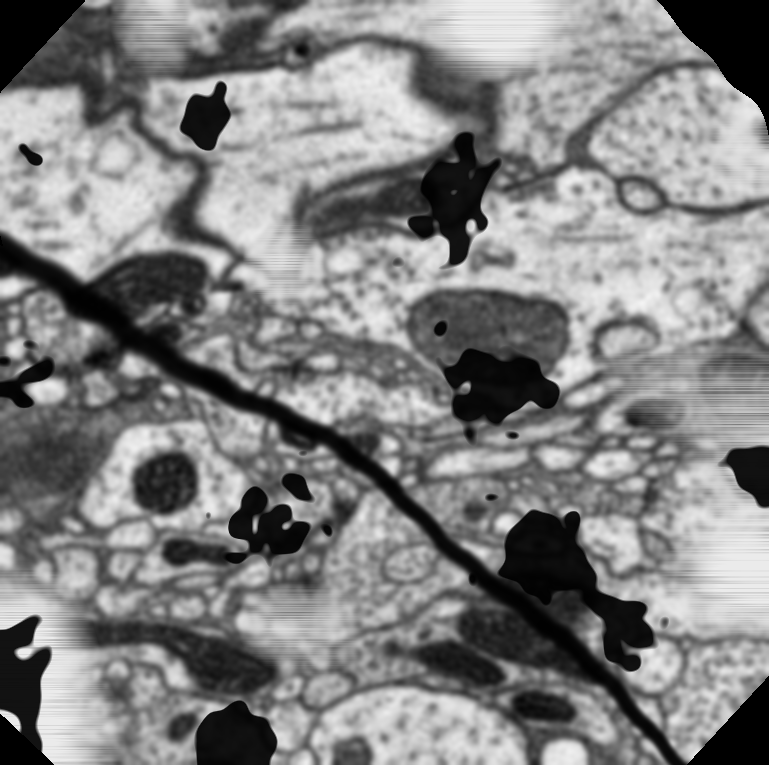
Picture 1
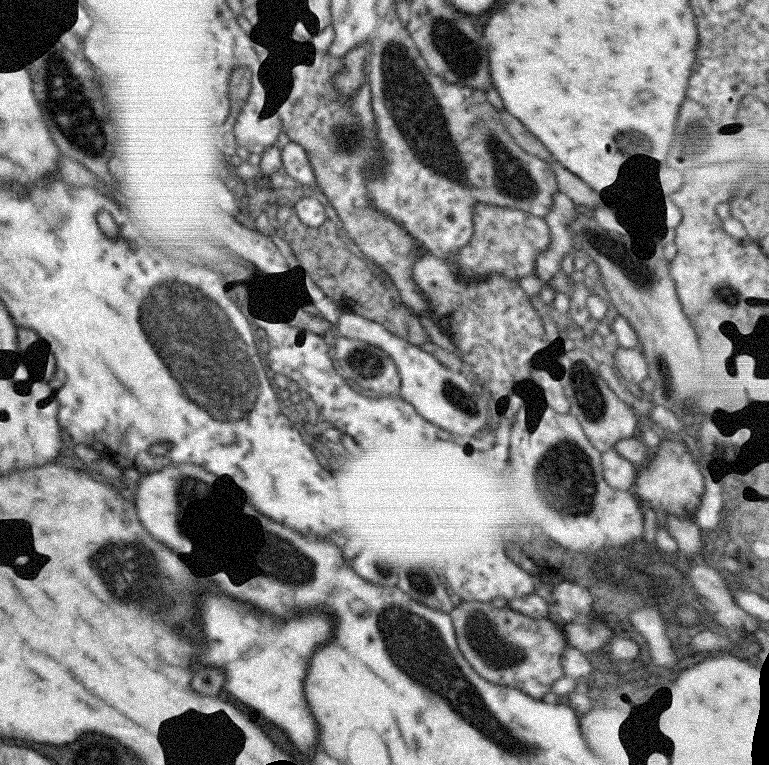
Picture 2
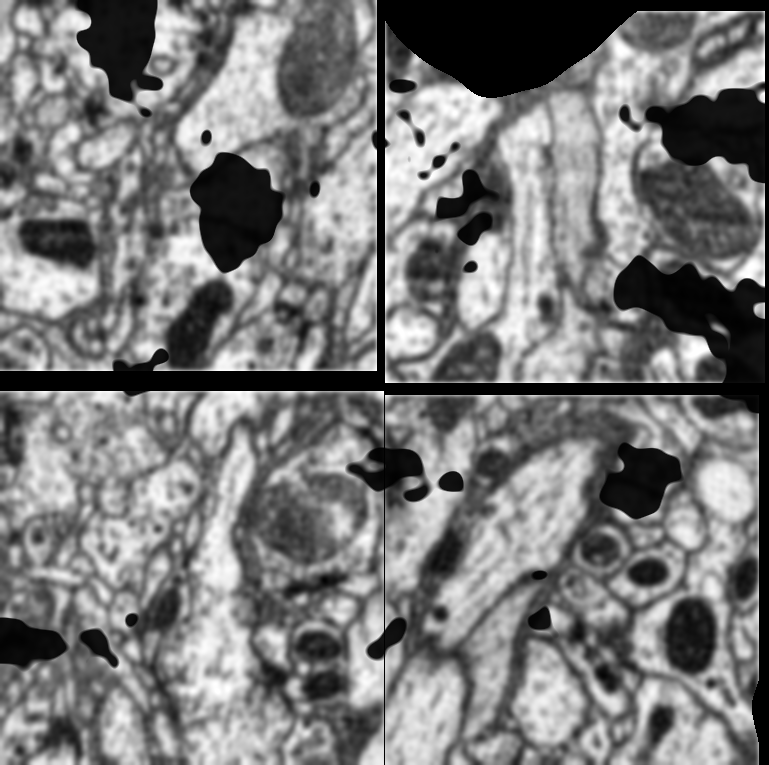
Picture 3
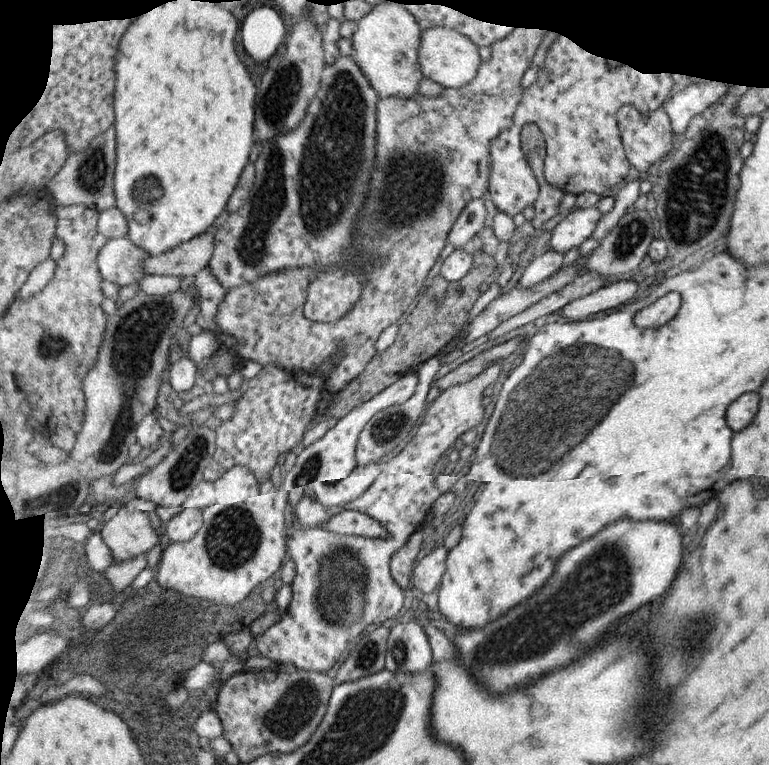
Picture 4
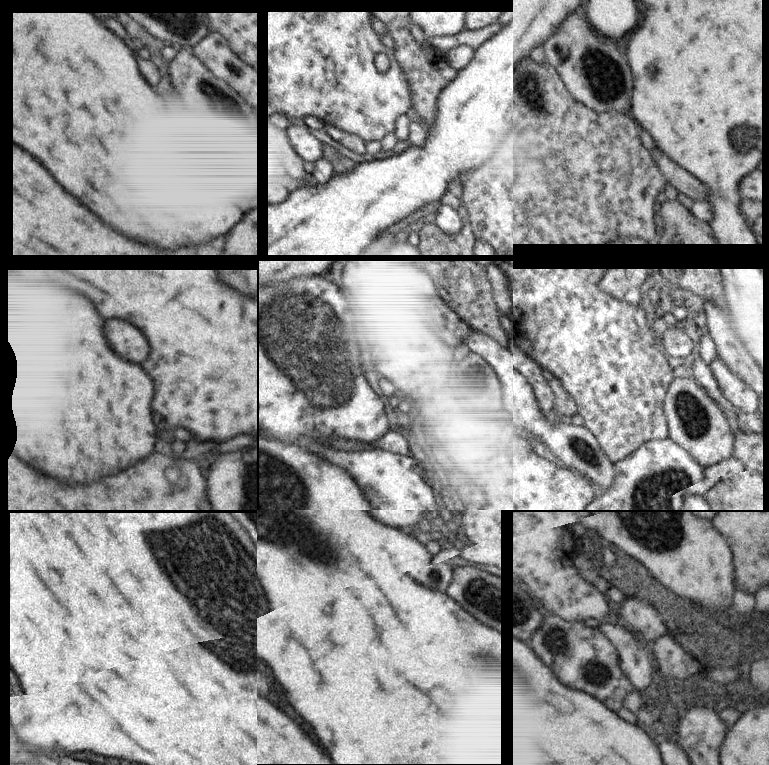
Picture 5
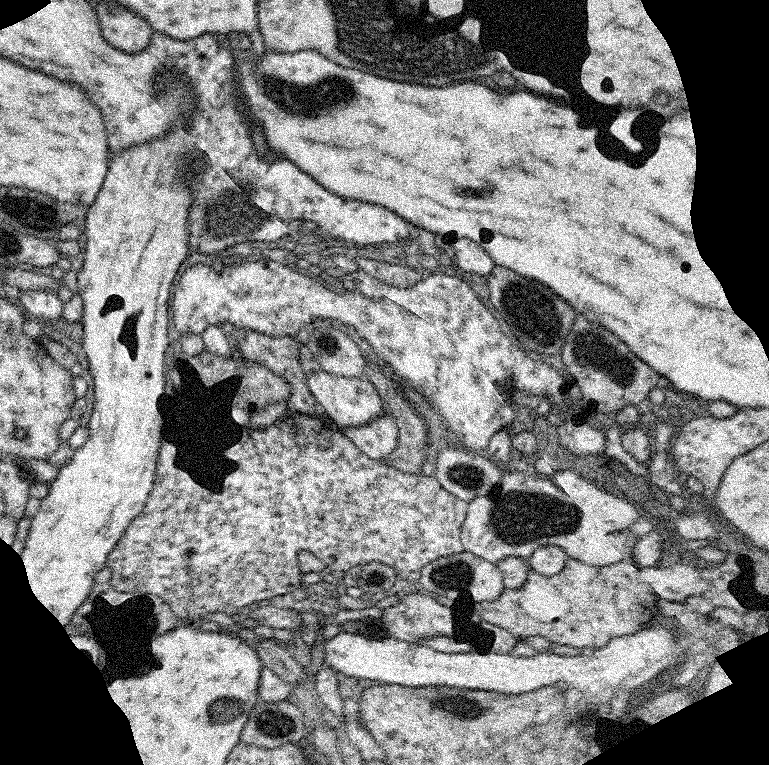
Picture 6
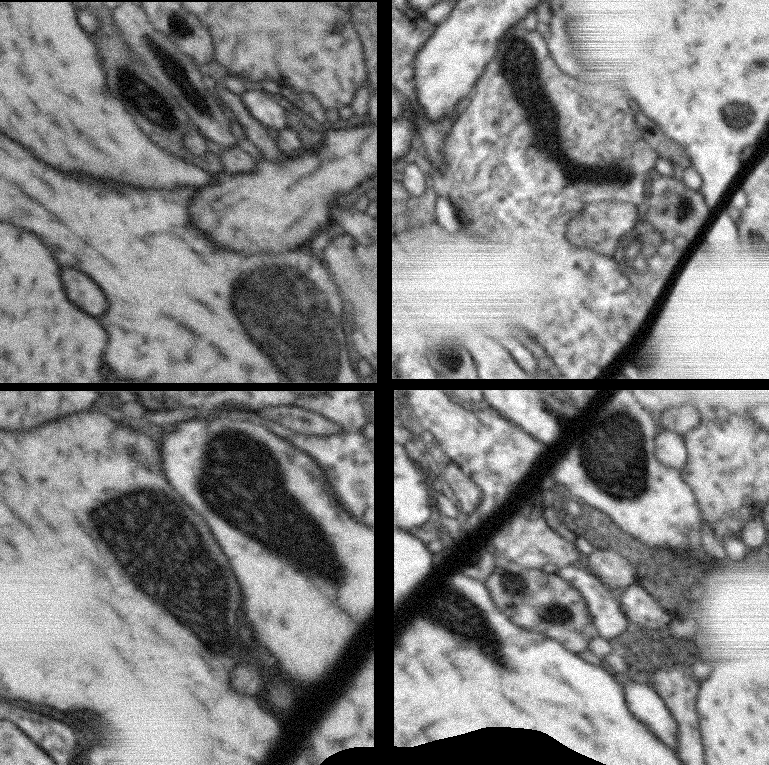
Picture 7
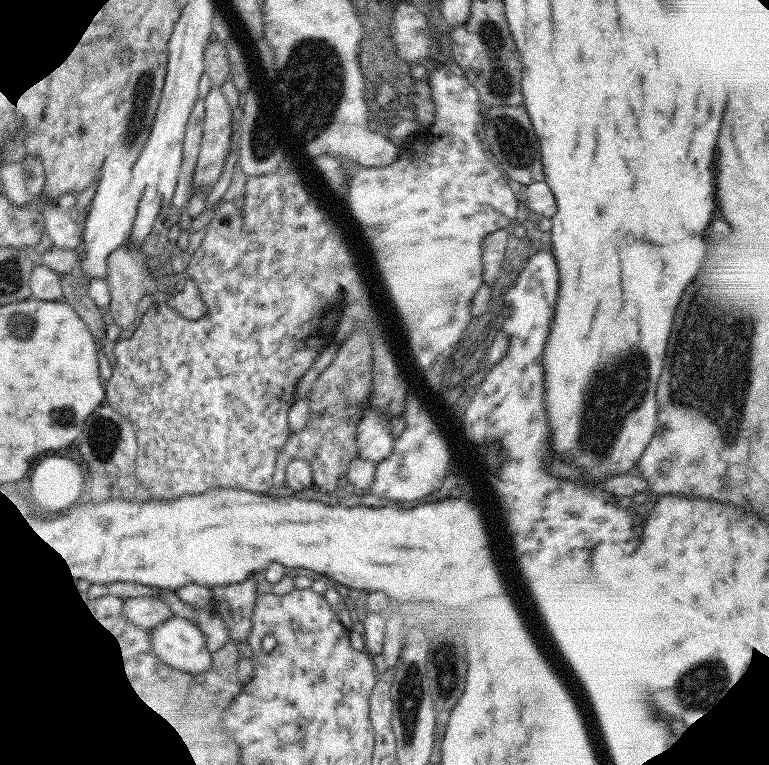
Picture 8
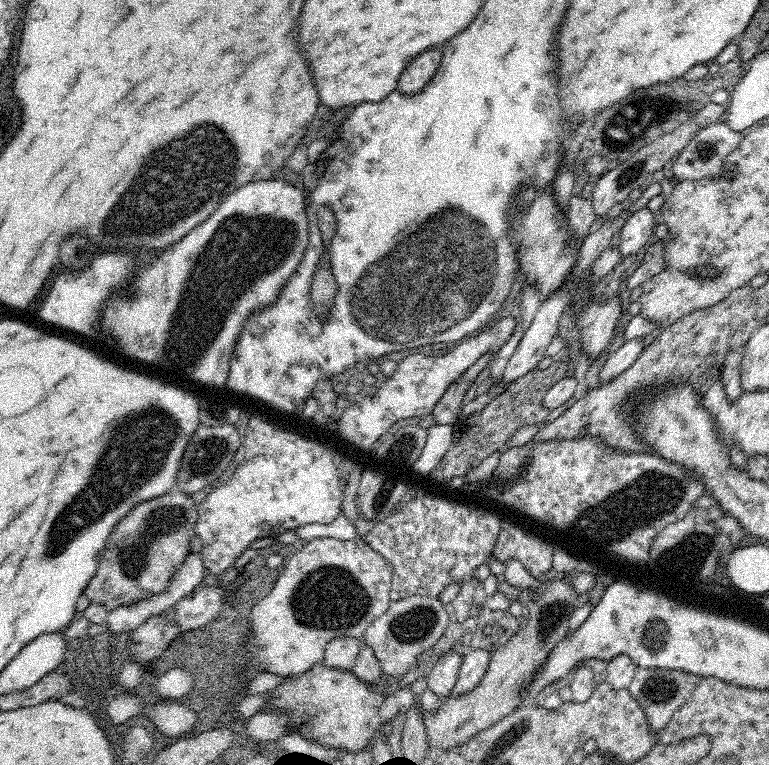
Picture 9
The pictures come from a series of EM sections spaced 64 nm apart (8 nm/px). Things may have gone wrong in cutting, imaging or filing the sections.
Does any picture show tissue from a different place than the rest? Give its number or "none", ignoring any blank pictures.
3

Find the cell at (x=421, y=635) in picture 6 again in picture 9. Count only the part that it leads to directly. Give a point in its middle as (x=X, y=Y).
(x=444, y=672)

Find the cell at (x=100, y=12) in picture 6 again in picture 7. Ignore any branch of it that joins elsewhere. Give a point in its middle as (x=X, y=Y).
(x=79, y=288)

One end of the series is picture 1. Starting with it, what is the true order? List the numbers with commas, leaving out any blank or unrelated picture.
1, 4, 2, 9, 7, 5, 8, 6

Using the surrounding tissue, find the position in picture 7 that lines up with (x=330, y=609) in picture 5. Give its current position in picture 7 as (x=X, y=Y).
(x=331, y=602)

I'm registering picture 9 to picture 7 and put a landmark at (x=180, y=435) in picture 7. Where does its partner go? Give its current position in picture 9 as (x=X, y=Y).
(x=293, y=187)

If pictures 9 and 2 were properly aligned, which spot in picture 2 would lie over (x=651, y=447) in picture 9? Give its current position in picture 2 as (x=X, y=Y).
(x=363, y=99)

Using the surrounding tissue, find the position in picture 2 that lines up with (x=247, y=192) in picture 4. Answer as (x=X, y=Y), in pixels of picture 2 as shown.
(x=508, y=130)

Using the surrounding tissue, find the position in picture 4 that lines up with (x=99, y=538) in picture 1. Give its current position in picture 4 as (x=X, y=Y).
(x=161, y=541)

